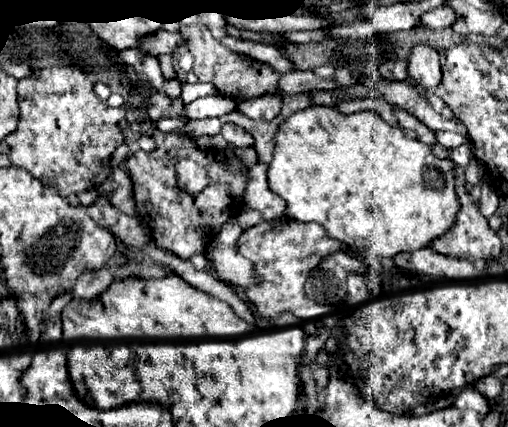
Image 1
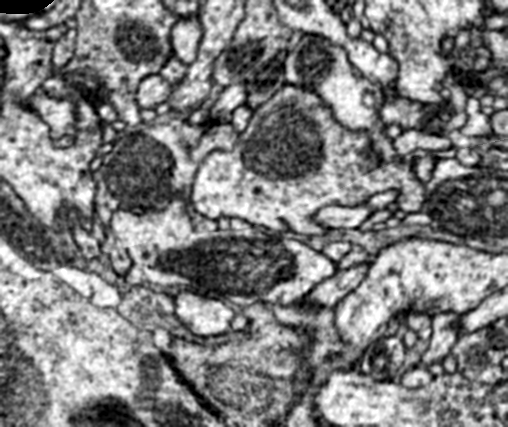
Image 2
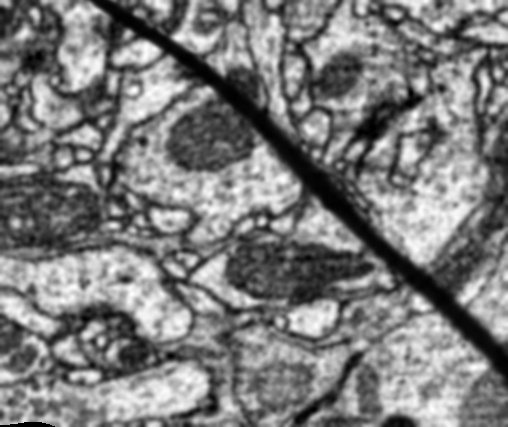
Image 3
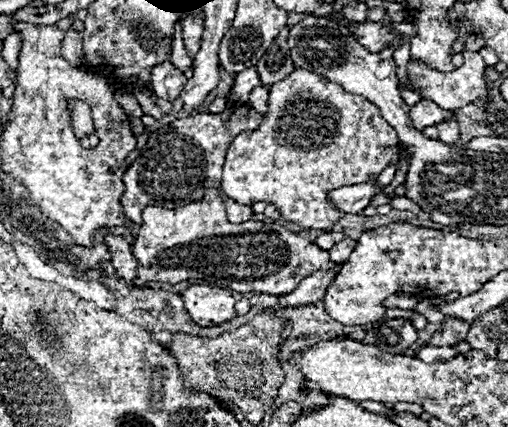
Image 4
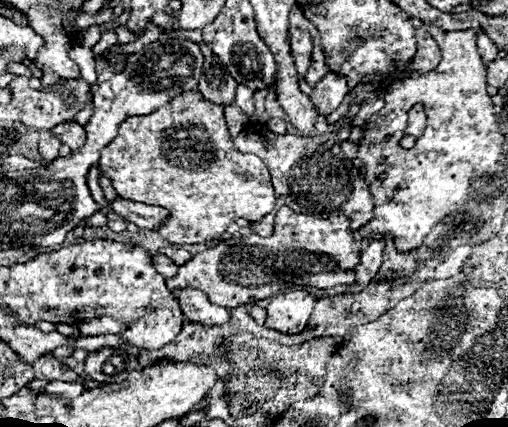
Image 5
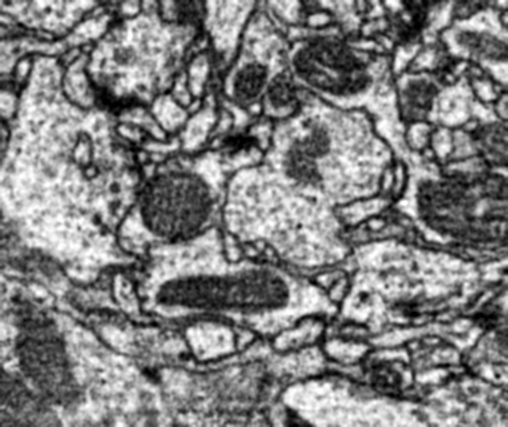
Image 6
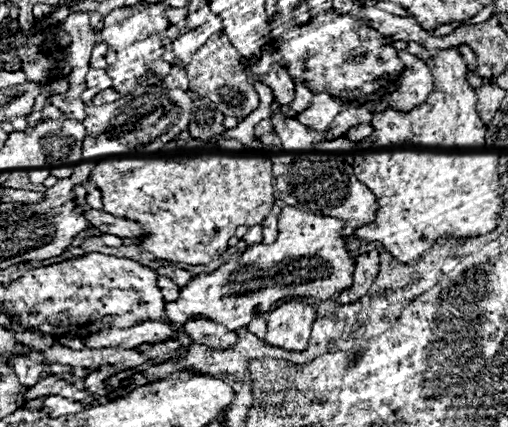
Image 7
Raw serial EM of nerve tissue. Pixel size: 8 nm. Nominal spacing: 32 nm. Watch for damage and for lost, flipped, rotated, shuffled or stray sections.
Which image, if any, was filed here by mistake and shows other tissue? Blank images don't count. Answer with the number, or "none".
1

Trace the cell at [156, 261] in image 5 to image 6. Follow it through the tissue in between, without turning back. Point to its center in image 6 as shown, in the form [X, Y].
[340, 288]

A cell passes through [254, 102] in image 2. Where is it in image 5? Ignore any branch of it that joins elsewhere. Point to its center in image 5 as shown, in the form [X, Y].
[215, 86]

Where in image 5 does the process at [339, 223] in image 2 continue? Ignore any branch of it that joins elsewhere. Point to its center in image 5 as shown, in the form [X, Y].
[146, 217]

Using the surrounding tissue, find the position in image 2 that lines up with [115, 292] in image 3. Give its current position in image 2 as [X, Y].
[408, 287]

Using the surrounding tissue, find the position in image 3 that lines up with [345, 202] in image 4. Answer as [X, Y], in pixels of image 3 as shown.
[171, 221]

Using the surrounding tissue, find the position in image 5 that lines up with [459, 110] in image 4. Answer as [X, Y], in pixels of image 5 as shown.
[35, 129]

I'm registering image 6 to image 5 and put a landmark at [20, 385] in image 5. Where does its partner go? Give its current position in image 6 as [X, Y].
[474, 368]

